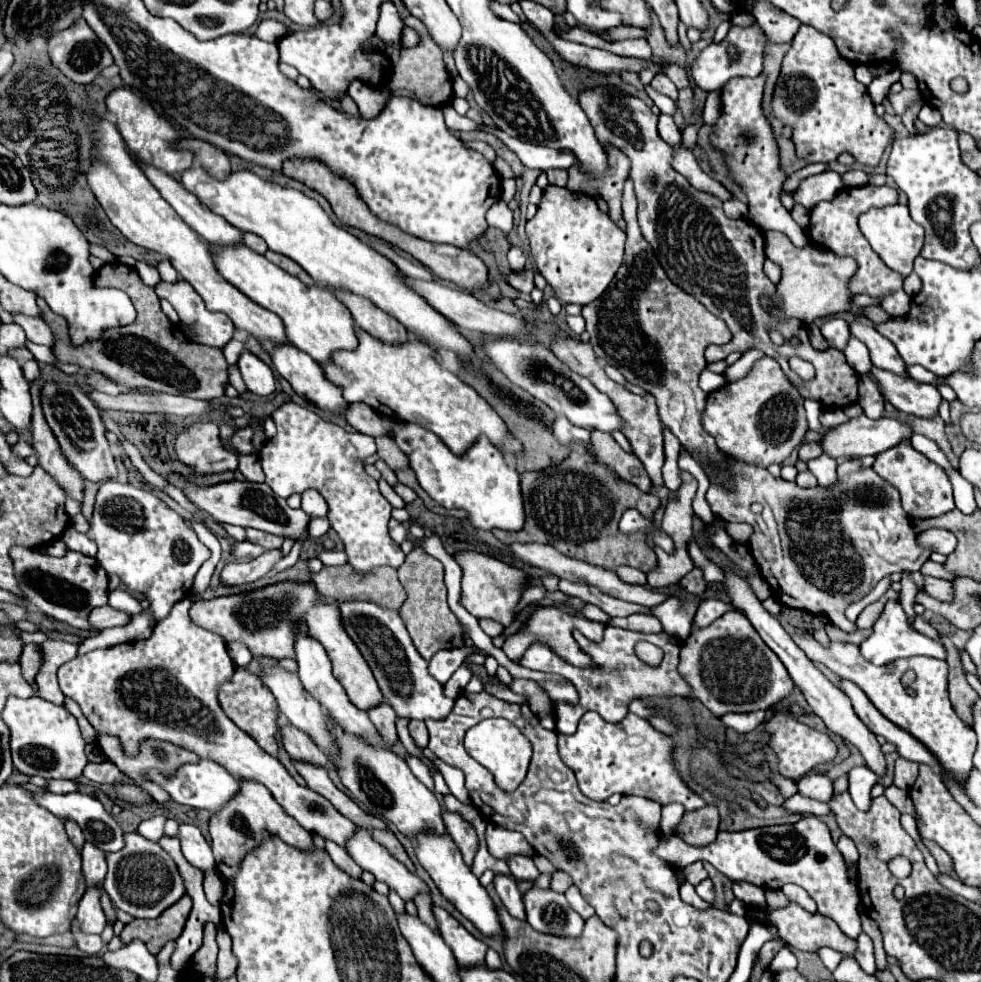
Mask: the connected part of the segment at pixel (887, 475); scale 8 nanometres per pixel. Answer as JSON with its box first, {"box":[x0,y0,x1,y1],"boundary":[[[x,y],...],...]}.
{"box":[872,439,954,519],"boundary":[[[906,439],[906,443],[900,443],[898,447],[892,447],[890,451],[884,451],[882,455],[876,457],[872,469],[886,479],[892,487],[896,487],[900,491],[902,497],[902,507],[904,511],[916,519],[928,519],[928,517],[938,517],[944,515],[946,511],[954,509],[954,497],[952,497],[952,485],[948,475],[944,473],[942,467],[938,467],[934,461],[930,461],[928,457],[924,457],[922,453],[918,453],[910,441]]]}

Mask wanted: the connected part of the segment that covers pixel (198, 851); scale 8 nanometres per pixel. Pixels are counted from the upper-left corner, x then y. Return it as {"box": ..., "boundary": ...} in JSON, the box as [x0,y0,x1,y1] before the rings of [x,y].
{"box":[178,825,216,871],"boundary":[[[180,825],[178,839],[182,843],[182,853],[188,859],[190,865],[198,867],[200,871],[214,871],[216,869],[216,859],[212,855],[210,845],[202,837],[200,829],[194,825]]]}

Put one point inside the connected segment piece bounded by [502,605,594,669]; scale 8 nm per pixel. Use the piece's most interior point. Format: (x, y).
(548, 625)

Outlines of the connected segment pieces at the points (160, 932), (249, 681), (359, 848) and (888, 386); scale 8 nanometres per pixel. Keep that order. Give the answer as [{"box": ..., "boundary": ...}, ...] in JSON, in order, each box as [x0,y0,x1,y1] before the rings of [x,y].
[{"box":[120,895,192,955],"boundary":[[[184,895],[178,903],[174,903],[174,907],[168,907],[158,919],[132,919],[120,933],[122,943],[140,939],[146,943],[152,955],[158,955],[158,951],[164,947],[166,941],[180,937],[190,907],[192,901],[188,895]]]},{"box":[218,667,278,757],"boundary":[[[238,667],[234,677],[222,685],[222,691],[218,695],[220,705],[224,709],[224,713],[242,729],[246,731],[250,737],[256,739],[256,743],[266,749],[266,753],[270,753],[272,757],[278,757],[278,741],[276,741],[276,733],[278,733],[278,705],[274,703],[274,695],[270,695],[270,689],[256,679],[256,675],[252,675],[246,667]]]},{"box":[346,827,430,901],"boundary":[[[358,827],[356,835],[346,843],[346,851],[364,871],[370,871],[376,881],[382,881],[394,889],[402,901],[414,901],[416,895],[430,893],[428,885],[418,875],[410,873],[398,859],[394,859],[370,837],[370,831]]]},{"box":[872,367,942,419],"boundary":[[[872,367],[874,377],[882,385],[882,395],[898,409],[916,417],[932,419],[938,415],[942,395],[934,385],[918,383],[914,379],[904,379],[898,375],[892,375],[890,371],[882,371]]]}]

